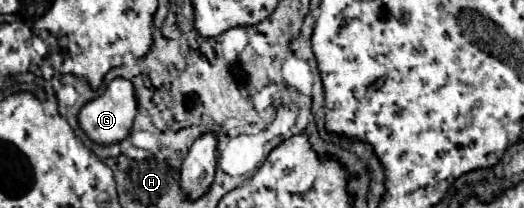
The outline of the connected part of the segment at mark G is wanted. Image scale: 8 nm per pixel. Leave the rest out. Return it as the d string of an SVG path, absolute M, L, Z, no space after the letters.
M114 78L106 92L98 98L94 98L92 102L88 102L80 114L78 114L78 122L82 132L96 144L102 146L110 146L110 144L118 144L120 140L124 140L130 134L132 122L136 116L136 98L134 98L134 86L124 80L124 78Z

